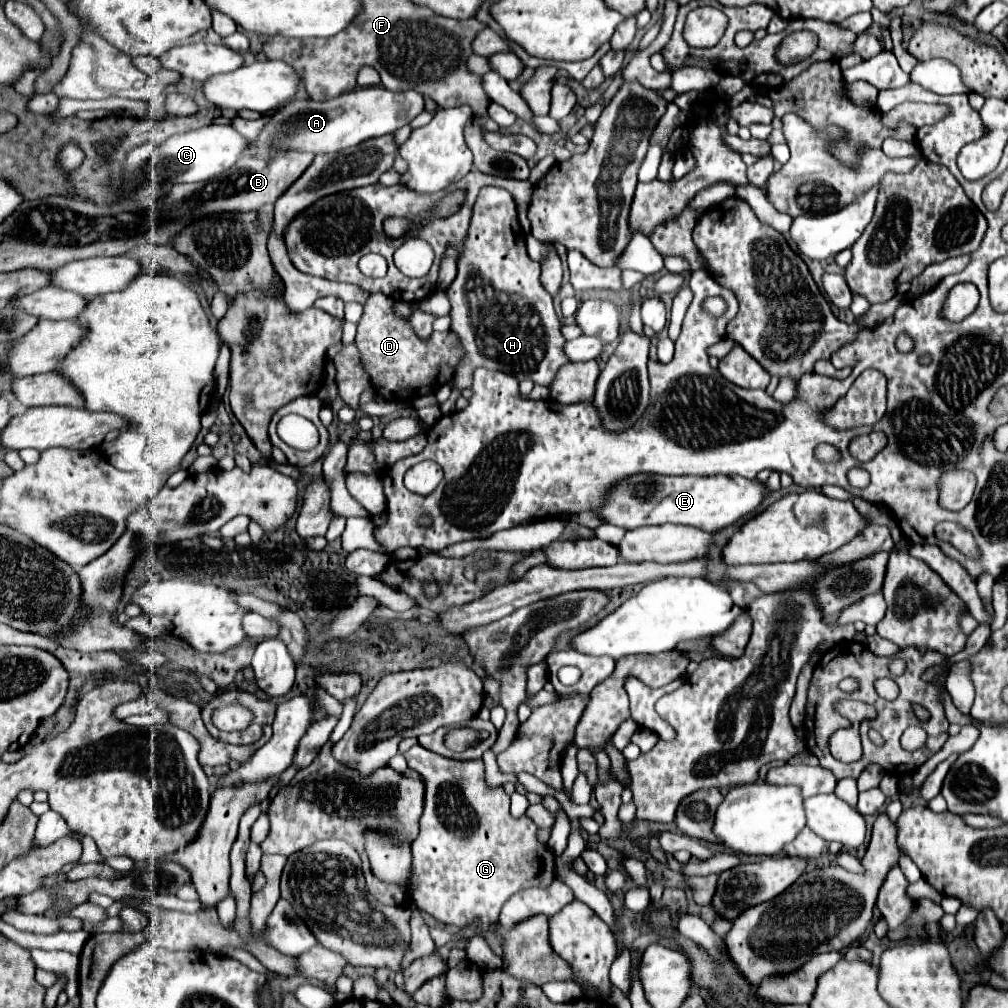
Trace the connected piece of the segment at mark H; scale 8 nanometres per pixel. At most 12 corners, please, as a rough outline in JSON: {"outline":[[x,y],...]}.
{"outline":[[483,187],[445,289],[477,367],[547,387],[561,351],[513,195]]}

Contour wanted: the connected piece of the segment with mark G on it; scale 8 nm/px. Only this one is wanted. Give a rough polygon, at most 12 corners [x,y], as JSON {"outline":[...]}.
{"outline":[[413,745],[425,779],[415,903],[483,931],[555,879],[483,761]]}

